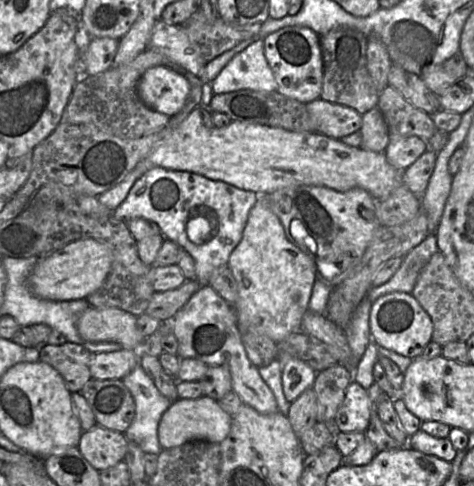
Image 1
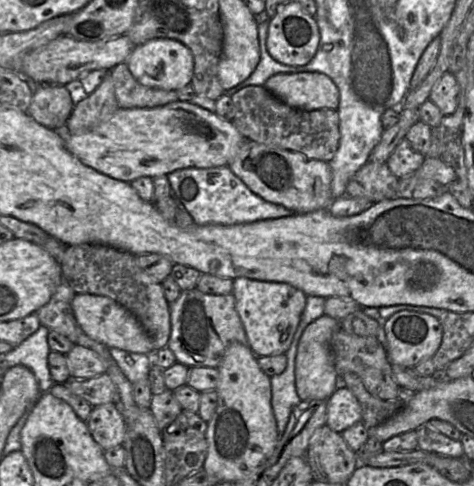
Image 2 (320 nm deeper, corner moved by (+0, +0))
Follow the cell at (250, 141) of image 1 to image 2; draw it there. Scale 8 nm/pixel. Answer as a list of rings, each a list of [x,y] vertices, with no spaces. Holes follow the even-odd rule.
[[[180,100],[153,108],[118,108],[110,117],[84,133],[65,133],[65,127],[59,132],[67,149],[84,165],[111,178],[129,183],[139,177],[154,178],[183,168],[228,166],[246,140],[230,121],[190,101]]]

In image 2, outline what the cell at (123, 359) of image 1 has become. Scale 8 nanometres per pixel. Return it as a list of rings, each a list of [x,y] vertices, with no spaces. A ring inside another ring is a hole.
[[[75,345],[66,354],[71,380],[86,380],[106,372],[106,363],[93,350]]]

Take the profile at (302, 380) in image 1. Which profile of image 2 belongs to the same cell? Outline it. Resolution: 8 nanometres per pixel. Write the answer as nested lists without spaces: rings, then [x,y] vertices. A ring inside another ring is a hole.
[[[322,315],[311,322],[300,337],[295,361],[295,386],[301,401],[327,401],[336,390],[338,373],[333,363],[330,340],[340,321]]]

